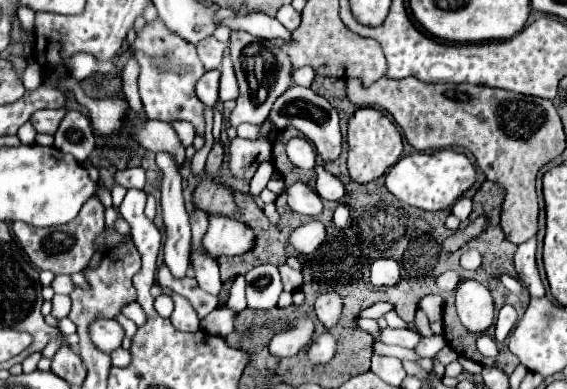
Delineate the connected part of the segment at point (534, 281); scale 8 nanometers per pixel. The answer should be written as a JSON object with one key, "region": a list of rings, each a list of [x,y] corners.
{"region":[[[531,237],[529,241],[519,245],[519,249],[515,253],[515,269],[517,269],[521,283],[529,289],[531,297],[543,297],[545,287],[541,283],[541,277],[539,277],[539,271],[535,265],[535,247],[537,247],[535,237]]]}

